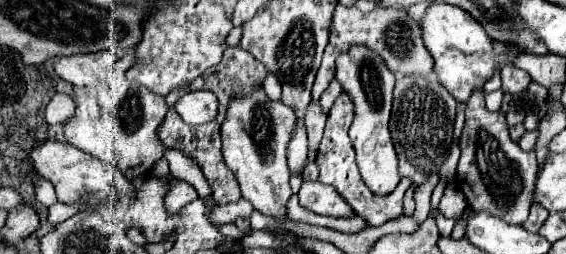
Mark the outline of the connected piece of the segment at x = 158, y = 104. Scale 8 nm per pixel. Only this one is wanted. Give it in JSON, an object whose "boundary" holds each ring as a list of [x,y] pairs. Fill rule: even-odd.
{"boundary":[[[132,54],[120,58],[114,64],[110,90],[98,94],[100,116],[94,120],[76,120],[76,118],[68,120],[64,124],[64,136],[68,144],[76,146],[86,154],[92,154],[94,158],[118,168],[120,172],[136,170],[146,164],[146,174],[148,174],[154,162],[162,158],[164,152],[164,144],[156,138],[154,130],[164,120],[168,106],[162,96],[152,94],[148,88],[142,88],[140,84],[132,84],[126,80],[124,72],[126,68],[130,68],[130,64],[134,64]]]}

